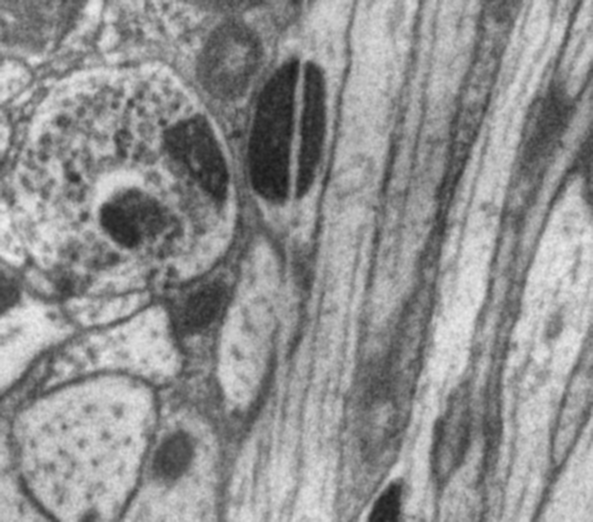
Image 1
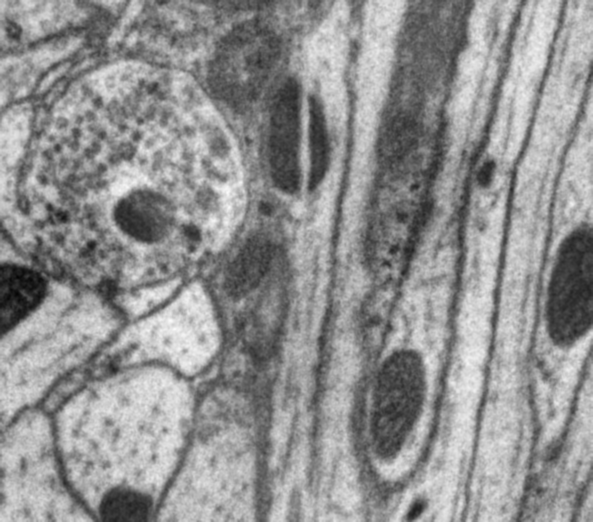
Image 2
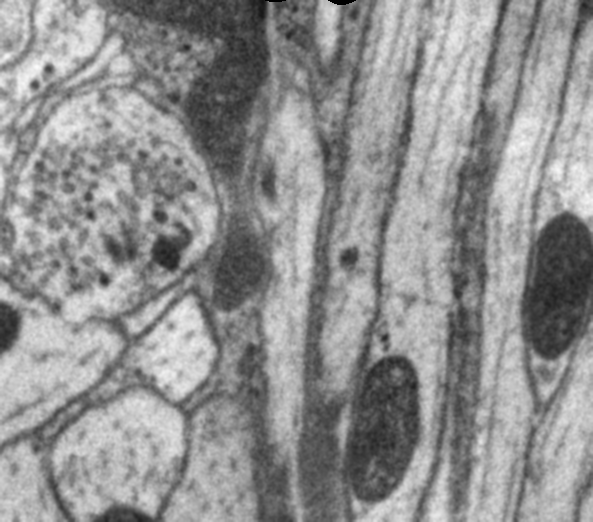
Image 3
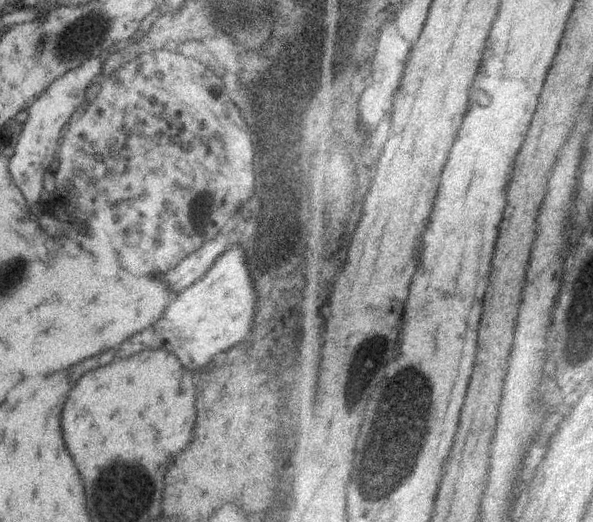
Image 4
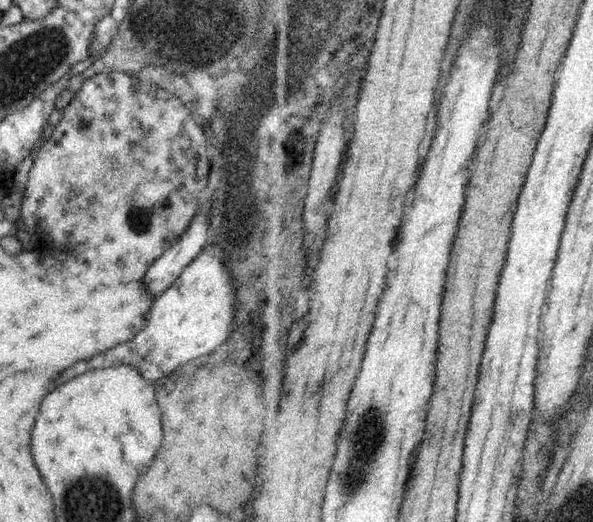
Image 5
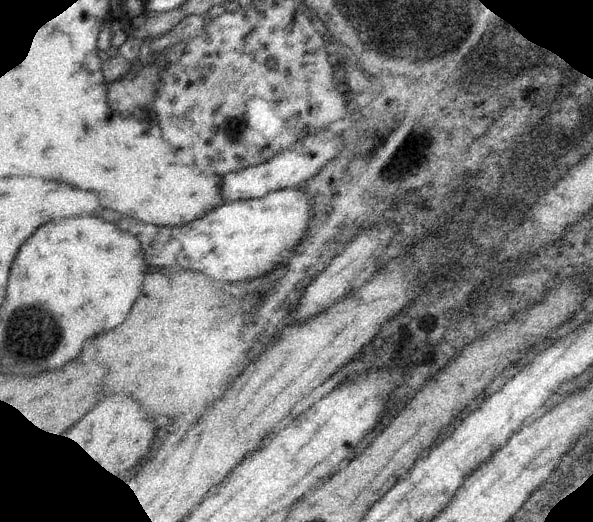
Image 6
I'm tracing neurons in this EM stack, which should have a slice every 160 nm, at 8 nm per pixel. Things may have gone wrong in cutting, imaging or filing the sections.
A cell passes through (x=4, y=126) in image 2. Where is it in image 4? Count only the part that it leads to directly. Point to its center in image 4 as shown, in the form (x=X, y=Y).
(x=47, y=116)

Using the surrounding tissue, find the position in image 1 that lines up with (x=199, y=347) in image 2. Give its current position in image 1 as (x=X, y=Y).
(x=177, y=350)

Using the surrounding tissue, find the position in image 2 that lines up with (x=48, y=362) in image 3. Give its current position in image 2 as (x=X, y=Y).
(x=64, y=325)

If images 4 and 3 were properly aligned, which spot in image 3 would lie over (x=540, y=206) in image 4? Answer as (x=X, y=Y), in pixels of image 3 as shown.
(x=501, y=193)

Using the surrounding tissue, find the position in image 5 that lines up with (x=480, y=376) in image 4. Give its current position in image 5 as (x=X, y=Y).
(x=445, y=384)

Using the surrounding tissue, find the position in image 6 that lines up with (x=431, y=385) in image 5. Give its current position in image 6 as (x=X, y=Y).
(x=374, y=436)

